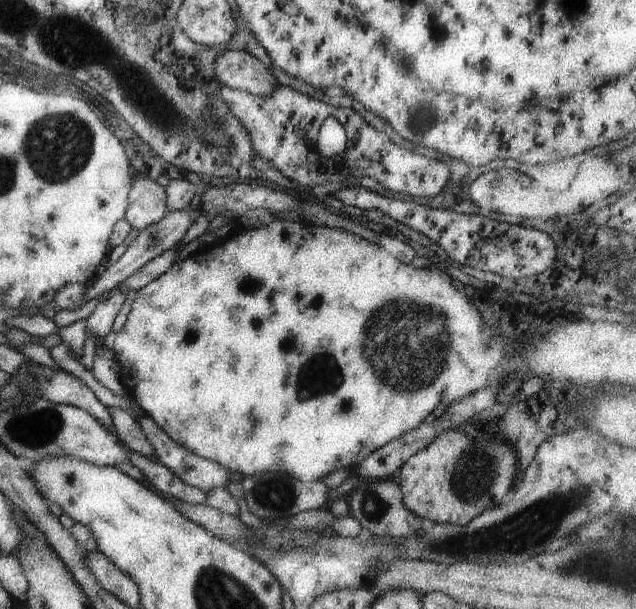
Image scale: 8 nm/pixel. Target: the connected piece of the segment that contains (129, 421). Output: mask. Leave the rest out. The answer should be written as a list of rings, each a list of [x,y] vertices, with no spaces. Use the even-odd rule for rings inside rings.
[[[109,407],[108,413],[112,417],[112,425],[116,429],[116,435],[120,437],[122,443],[130,451],[136,451],[142,456],[158,460],[156,451],[152,449],[152,445],[148,443],[148,439],[142,434],[142,429],[140,429],[140,425],[138,425],[132,414],[124,411],[124,409],[114,407]]]

